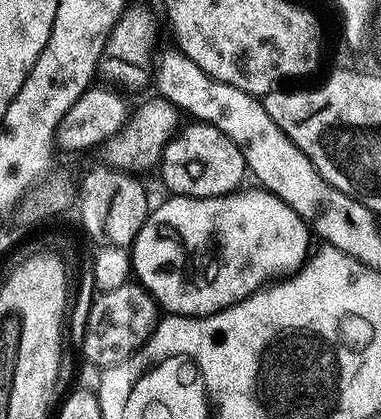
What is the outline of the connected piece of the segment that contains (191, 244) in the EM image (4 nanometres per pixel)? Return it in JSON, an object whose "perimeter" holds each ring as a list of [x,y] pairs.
{"perimeter":[[[252,186],[249,192],[245,190],[237,190],[230,192],[226,196],[174,196],[169,195],[168,200],[164,200],[160,205],[158,203],[151,209],[146,218],[145,225],[136,236],[130,247],[130,255],[132,258],[132,271],[135,279],[144,285],[144,289],[156,299],[157,305],[165,313],[173,316],[213,316],[216,312],[222,311],[224,308],[230,308],[233,304],[253,296],[255,292],[259,292],[261,288],[271,285],[273,282],[279,281],[281,278],[291,277],[304,267],[310,256],[310,247],[308,248],[308,232],[310,236],[309,221],[304,220],[293,208],[286,202],[282,202],[282,198],[278,198],[272,192],[265,192],[259,186]]]}

